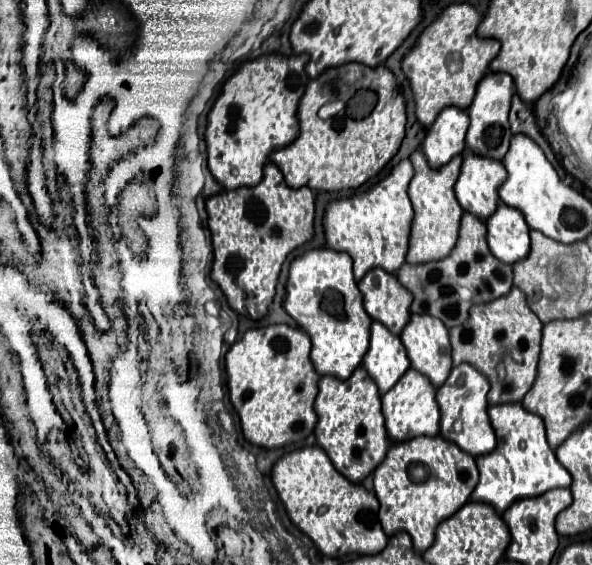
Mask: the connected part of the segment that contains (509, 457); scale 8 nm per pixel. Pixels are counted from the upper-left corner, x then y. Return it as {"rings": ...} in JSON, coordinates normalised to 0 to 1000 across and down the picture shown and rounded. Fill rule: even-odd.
{"rings":[[[843,715],[826,722],[826,740],[840,768],[840,789],[833,800],[802,811],[809,828],[809,857],[802,860],[796,885],[829,892],[843,910],[850,910],[867,888],[883,881],[914,878],[934,864],[961,864],[965,842],[941,818],[938,800],[921,779],[917,743],[880,715]]]}

